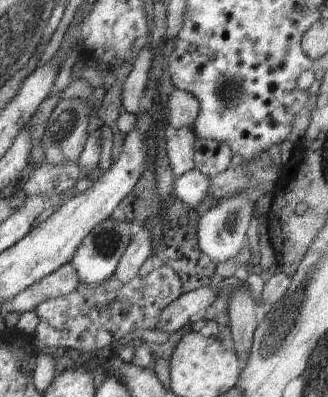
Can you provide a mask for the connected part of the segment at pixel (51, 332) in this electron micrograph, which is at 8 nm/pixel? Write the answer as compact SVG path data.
M158 263L145 277L136 277L130 282L112 277L93 286L81 283L72 294L50 298L36 308L34 315L40 318L41 324L33 336L34 346L38 351L52 348L55 352L65 348L112 349L142 330L156 329L164 308L183 294L182 287L180 275L171 266Z

